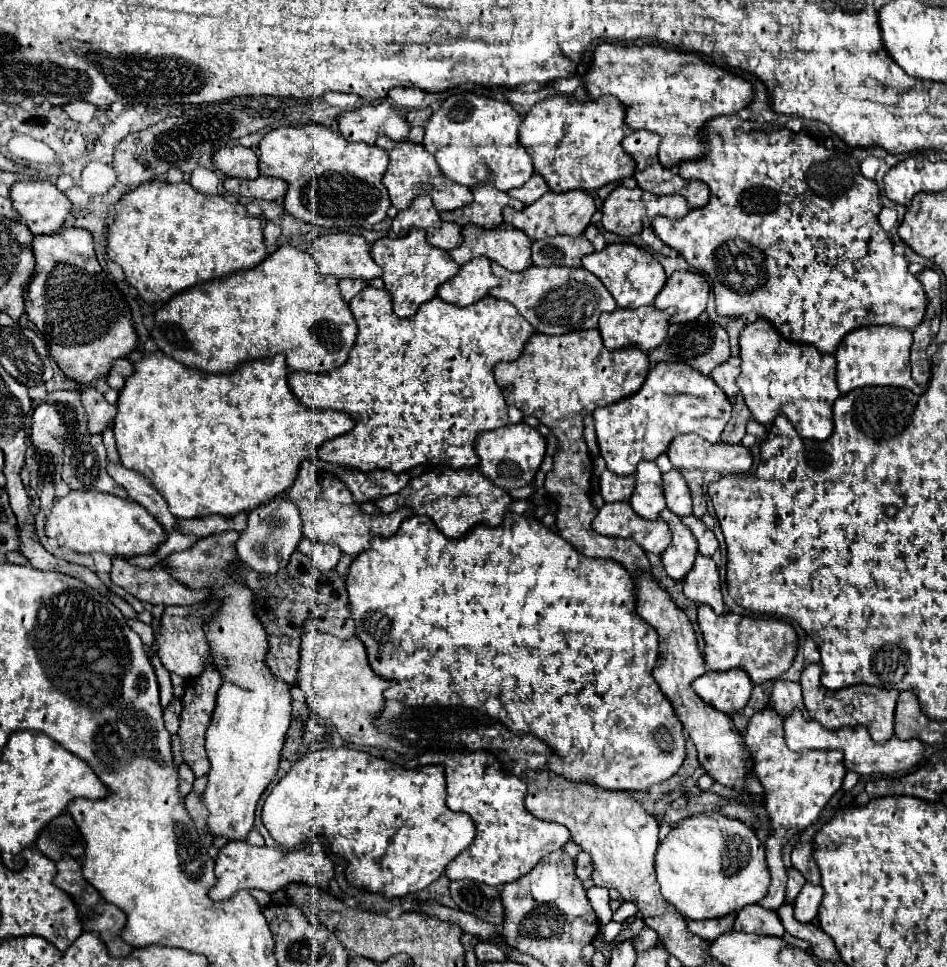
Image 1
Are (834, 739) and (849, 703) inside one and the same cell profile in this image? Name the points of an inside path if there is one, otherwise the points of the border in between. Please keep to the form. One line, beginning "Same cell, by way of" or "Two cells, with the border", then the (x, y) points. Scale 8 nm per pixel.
Two cells, with the border (810, 718), (820, 722), (829, 730), (838, 730), (845, 726), (866, 726), (871, 738), (878, 743), (888, 742), (894, 735)

